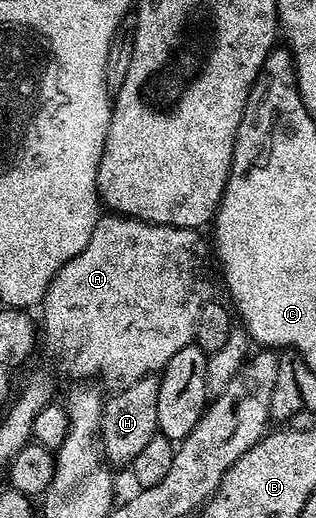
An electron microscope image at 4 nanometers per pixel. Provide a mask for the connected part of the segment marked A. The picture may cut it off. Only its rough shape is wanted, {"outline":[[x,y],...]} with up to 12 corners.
{"outline":[[103,215],[40,305],[60,375],[127,388],[193,341],[193,228]]}

